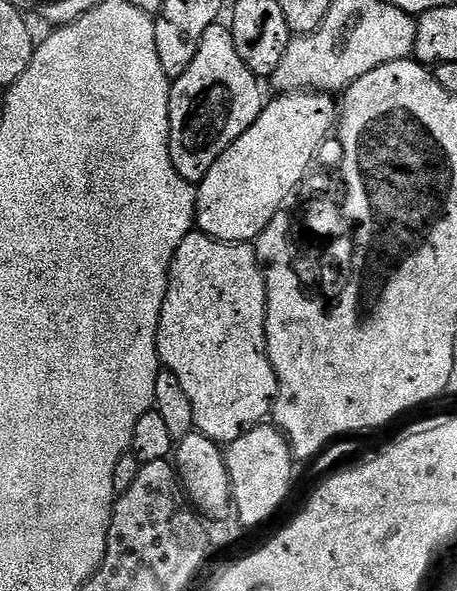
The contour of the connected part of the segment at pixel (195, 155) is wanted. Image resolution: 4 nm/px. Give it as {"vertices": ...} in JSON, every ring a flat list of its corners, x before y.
{"vertices":[[222,22,209,25,205,37,201,37,201,45,197,45,193,65,171,84,169,153,177,173,185,181,200,183,205,173,213,169,213,161,255,124,265,106,259,83,262,83,260,76,250,71,237,54,230,26]]}

